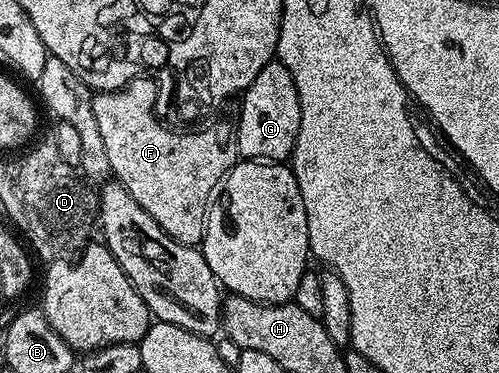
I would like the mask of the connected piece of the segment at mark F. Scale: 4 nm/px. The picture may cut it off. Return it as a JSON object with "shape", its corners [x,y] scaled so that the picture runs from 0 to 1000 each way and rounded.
{"shape":[[[297,206],[259,212],[236,244],[186,252],[184,290],[230,488],[242,491],[349,646],[375,662],[407,654],[421,536],[481,416],[471,338],[347,346],[331,335],[315,306],[317,236]]]}

